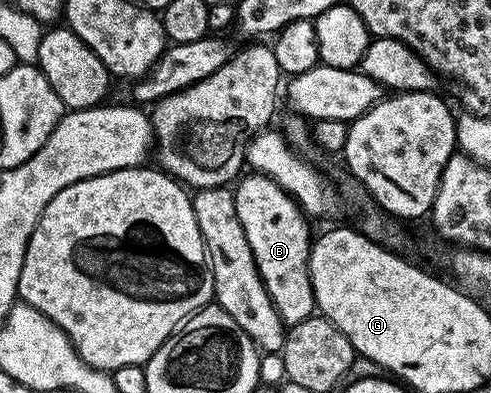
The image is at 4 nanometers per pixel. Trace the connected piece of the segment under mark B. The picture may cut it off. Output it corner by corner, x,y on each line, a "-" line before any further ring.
247,173
233,187
233,192
240,228
244,228
244,236
248,236
248,248
252,248
256,268
276,312
287,327
300,324
300,320
308,320
316,307
310,279
312,233
307,215
302,213
298,202
288,191
263,174

